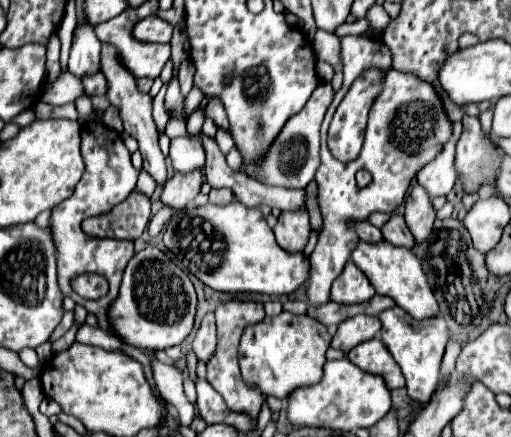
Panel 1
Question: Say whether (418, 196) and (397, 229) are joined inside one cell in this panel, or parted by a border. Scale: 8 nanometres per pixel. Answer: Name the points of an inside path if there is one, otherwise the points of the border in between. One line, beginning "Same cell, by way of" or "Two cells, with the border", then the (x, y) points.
Two cells, with the border (404, 216), (405, 222), (407, 223), (407, 226), (409, 227), (409, 230), (412, 232), (414, 238), (414, 247)

